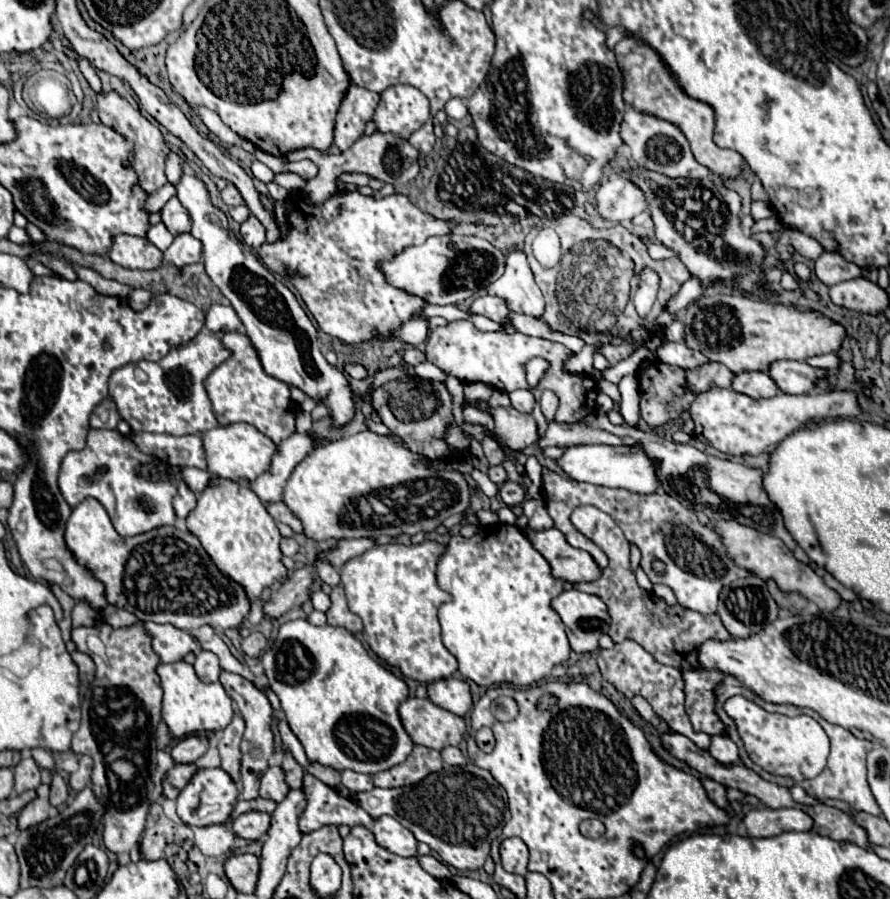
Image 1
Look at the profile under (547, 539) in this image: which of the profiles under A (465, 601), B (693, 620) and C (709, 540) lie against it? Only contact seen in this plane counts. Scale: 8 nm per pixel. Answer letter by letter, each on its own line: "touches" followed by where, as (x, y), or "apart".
A: touches (542, 556)
B: touches (590, 582)
C: touches (578, 548)

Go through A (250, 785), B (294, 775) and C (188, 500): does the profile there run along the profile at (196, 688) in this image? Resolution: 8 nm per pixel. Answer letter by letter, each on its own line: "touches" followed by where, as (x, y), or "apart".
A: touches (228, 695)
B: apart
C: apart

